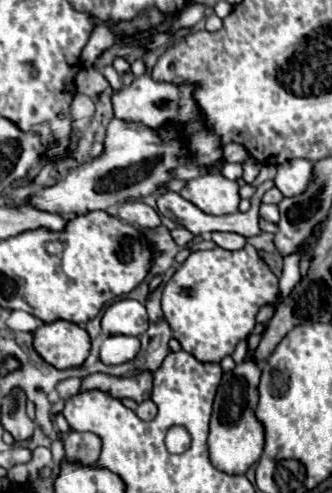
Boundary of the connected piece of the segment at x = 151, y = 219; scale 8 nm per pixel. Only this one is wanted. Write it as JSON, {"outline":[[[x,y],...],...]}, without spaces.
{"outline":[[[139,200],[123,202],[117,212],[119,212],[119,218],[127,222],[135,222],[137,226],[143,226],[143,228],[157,228],[161,224],[157,210]]]}

